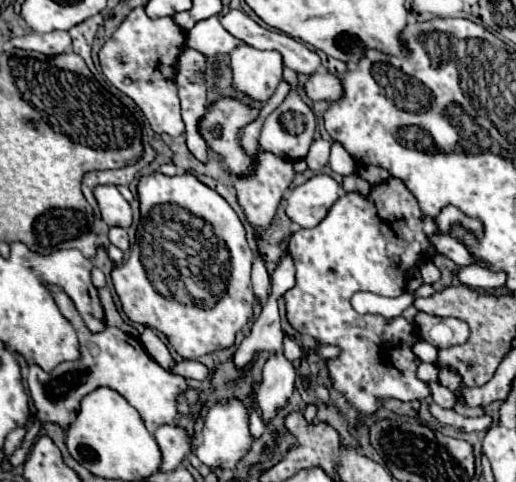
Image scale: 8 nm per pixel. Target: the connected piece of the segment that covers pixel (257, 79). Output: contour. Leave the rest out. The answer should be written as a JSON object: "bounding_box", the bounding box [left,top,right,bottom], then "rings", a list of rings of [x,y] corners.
{"bounding_box":[231,44,283,100],"rings":[[[241,44],[231,54],[233,84],[255,100],[267,100],[283,80],[283,58],[277,52],[257,50]]]}

